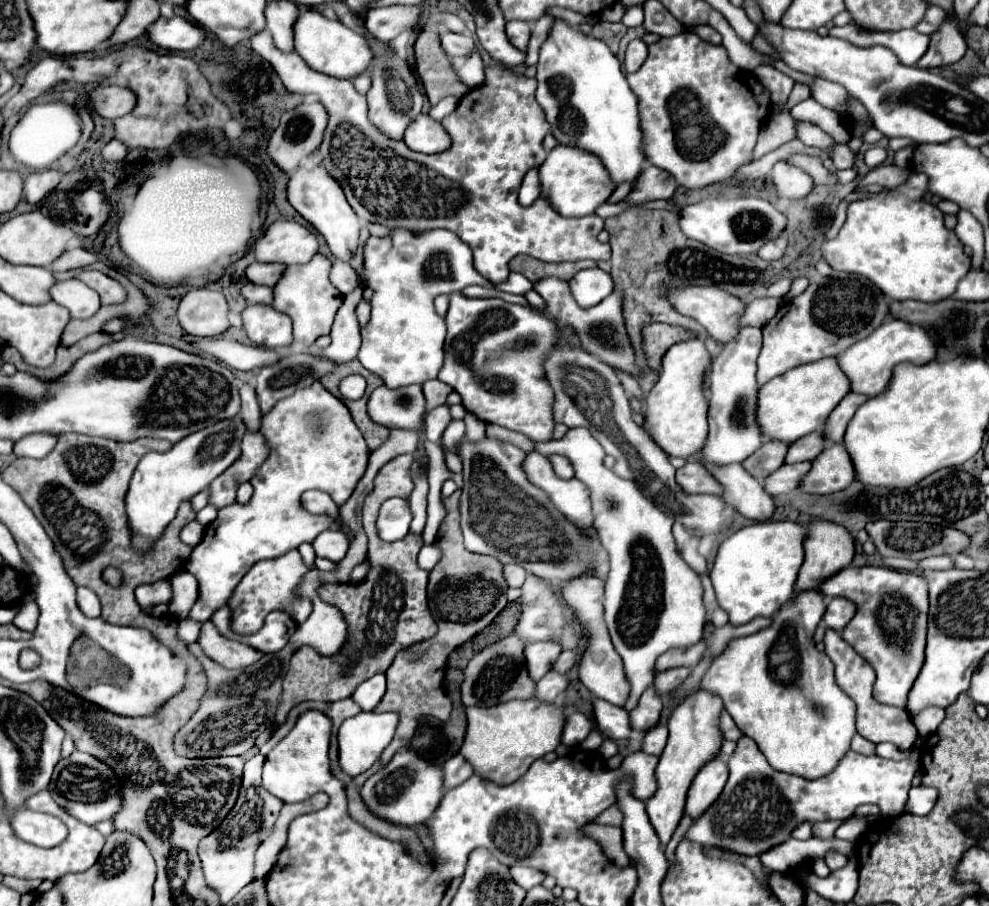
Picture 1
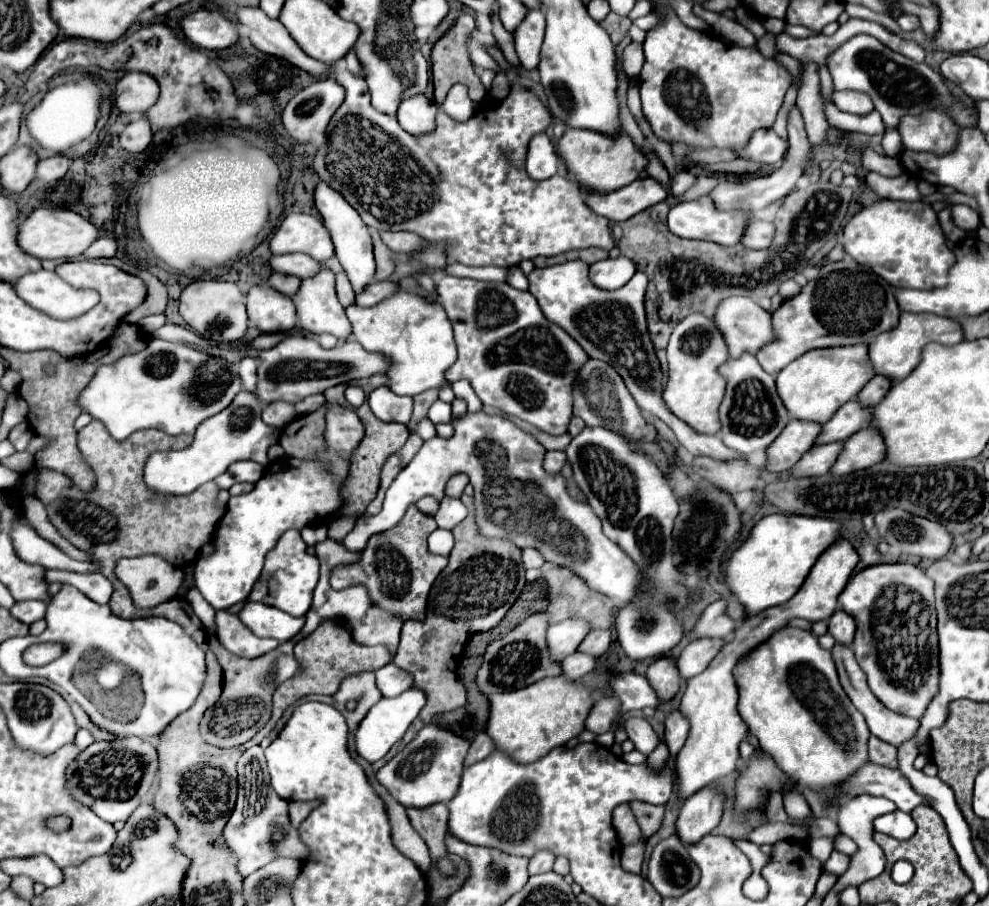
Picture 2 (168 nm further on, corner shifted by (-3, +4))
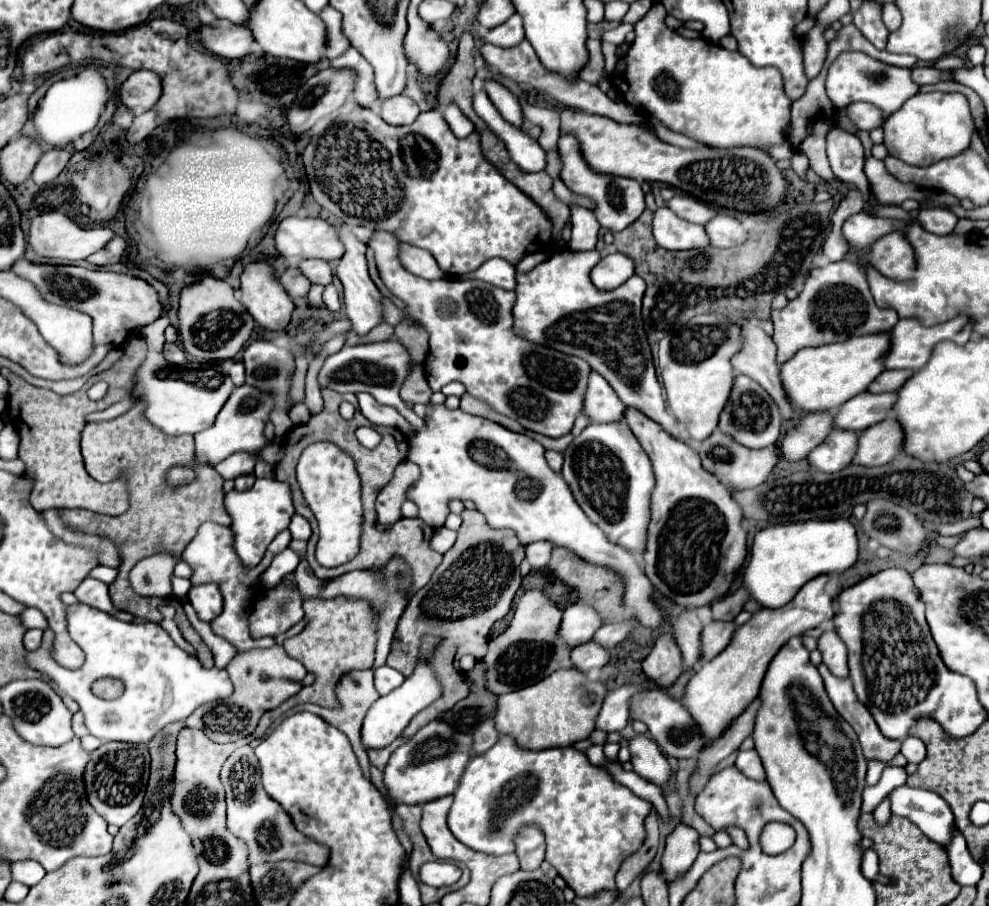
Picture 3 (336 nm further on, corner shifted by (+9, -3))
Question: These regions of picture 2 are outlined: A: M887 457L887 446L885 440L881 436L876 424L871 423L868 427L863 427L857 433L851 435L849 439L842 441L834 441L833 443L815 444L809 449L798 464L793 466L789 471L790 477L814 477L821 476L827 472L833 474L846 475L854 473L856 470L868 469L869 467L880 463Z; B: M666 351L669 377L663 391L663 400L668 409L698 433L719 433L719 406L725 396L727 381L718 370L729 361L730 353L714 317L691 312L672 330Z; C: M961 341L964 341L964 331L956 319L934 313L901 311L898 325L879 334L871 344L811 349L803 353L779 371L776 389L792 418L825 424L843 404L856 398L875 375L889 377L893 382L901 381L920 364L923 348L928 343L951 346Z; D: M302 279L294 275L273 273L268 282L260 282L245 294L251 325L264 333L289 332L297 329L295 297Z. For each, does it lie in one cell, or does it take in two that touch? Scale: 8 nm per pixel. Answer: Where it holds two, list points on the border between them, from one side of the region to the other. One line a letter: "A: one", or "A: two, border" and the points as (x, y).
A: two, border (844, 442), (843, 448), (829, 469), (830, 471)
B: one
C: two, border (869, 344), (868, 357), (876, 374)
D: two, border (267, 283), (281, 292), (294, 299)

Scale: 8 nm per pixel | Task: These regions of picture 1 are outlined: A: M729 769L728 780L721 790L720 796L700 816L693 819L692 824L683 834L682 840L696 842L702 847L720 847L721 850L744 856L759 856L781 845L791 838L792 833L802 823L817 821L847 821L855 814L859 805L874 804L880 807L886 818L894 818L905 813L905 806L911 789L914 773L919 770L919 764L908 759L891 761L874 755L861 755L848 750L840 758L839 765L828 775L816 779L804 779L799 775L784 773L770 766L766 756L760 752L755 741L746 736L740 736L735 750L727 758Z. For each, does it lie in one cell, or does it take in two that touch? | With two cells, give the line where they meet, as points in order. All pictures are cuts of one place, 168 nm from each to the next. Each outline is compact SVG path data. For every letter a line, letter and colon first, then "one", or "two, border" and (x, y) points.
A: one

